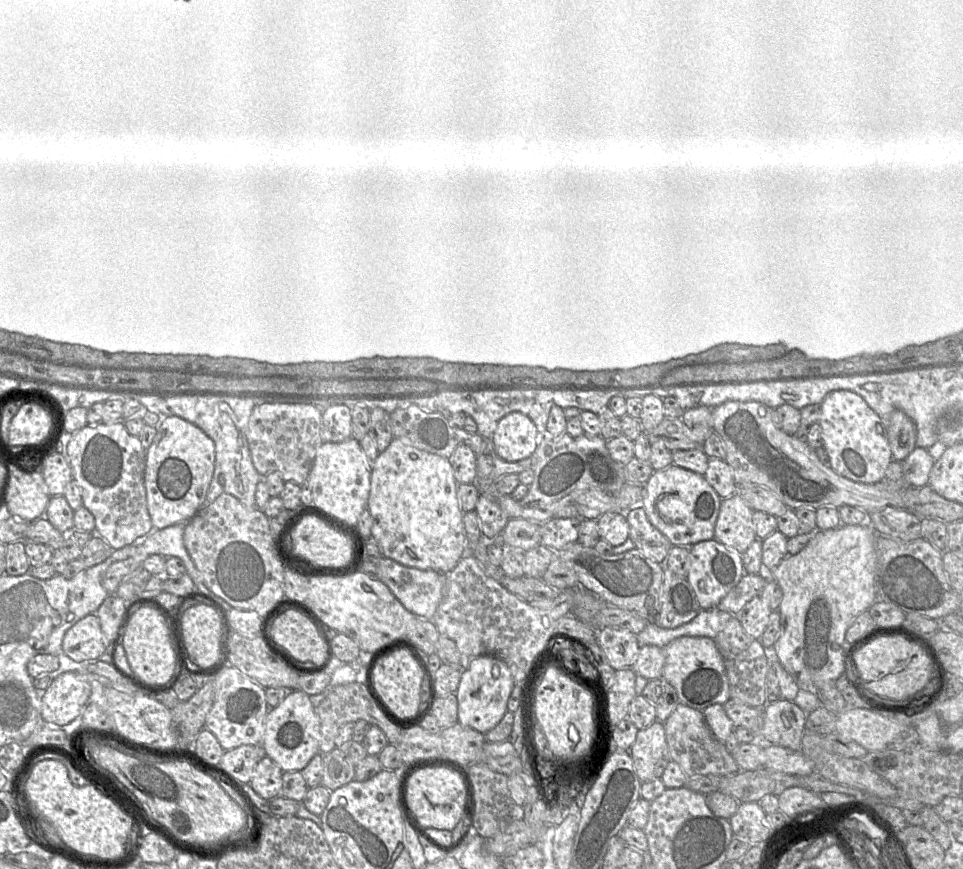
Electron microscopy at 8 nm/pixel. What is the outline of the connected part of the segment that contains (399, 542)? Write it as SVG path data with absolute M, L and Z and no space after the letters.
M394 438L371 463L370 493L367 509L373 518L371 537L381 555L405 566L447 574L469 553L463 515L457 496L458 483L448 459L415 448Z

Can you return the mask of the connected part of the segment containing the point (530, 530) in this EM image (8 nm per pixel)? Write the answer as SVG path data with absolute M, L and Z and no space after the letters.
M511 518L496 540L507 548L528 551L540 544L540 525L523 518Z

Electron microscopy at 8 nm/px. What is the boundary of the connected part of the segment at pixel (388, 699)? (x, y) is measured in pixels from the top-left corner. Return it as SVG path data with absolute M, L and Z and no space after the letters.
M399 649L375 663L371 680L386 708L398 717L415 714L422 671L407 649Z

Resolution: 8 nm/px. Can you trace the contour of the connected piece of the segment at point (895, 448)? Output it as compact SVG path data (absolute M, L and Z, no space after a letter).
M894 410L885 421L887 438L894 461L903 461L916 447L916 427L901 410Z

